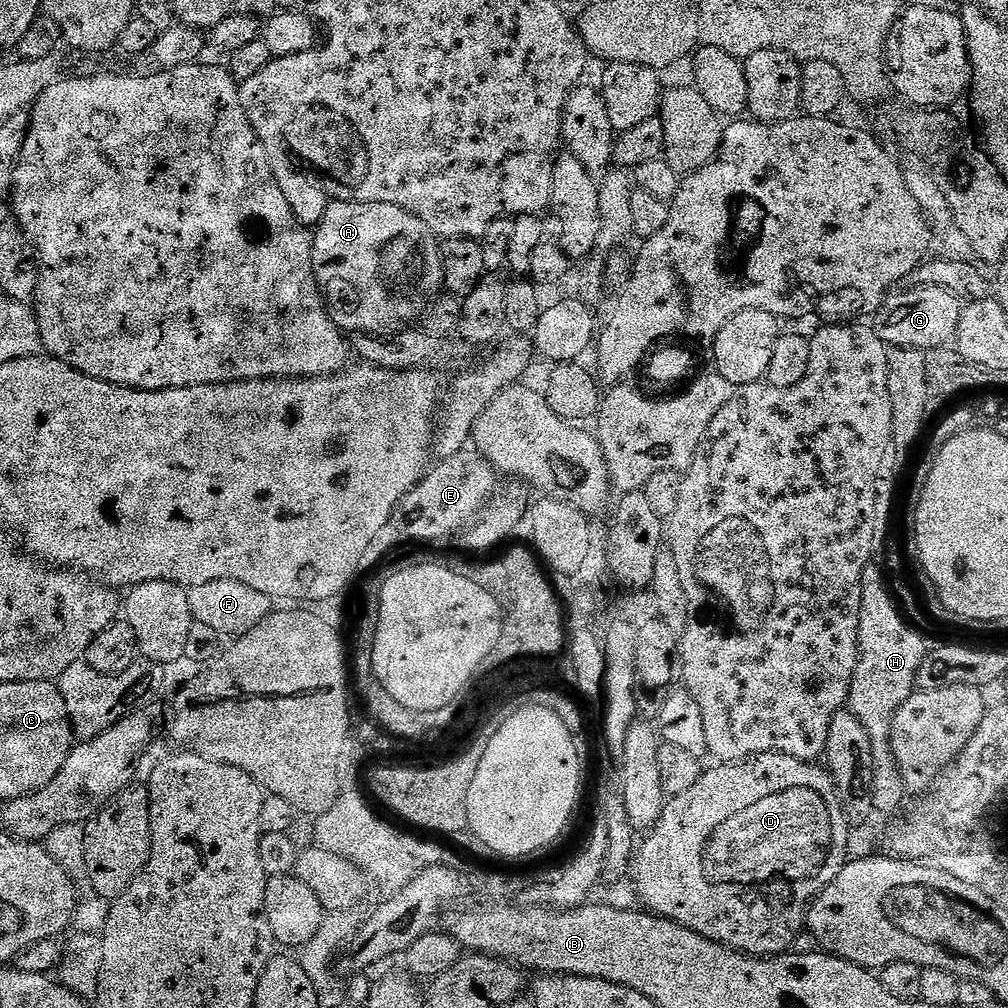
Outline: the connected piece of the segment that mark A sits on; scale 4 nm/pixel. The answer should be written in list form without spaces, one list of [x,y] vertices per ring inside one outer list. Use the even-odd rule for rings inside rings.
[[[351,200],[331,201],[312,237],[312,261],[320,295],[328,305],[334,323],[348,334],[368,332],[371,336],[385,338],[413,327],[444,288],[444,271],[440,268],[441,247],[441,241],[428,229],[426,222],[422,222],[422,218],[398,206],[357,204]],[[384,264],[389,272],[385,280]],[[392,287],[408,296],[392,296],[388,289]]]

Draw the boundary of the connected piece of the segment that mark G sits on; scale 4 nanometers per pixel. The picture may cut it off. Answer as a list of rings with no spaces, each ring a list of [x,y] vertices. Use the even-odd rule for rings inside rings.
[[[905,287],[905,292],[897,291],[897,296],[889,295],[880,313],[876,316],[874,330],[885,345],[894,348],[943,348],[955,337],[960,321],[961,301],[953,294],[941,288]],[[892,296],[892,297],[891,297]]]

